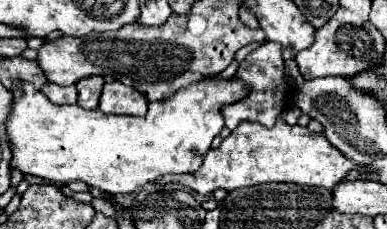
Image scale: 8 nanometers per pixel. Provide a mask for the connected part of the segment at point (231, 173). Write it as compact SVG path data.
M281 118L273 128L265 128L257 122L241 122L231 136L227 136L217 150L209 150L203 158L203 166L195 174L173 174L163 176L157 182L169 184L179 182L199 194L211 194L217 188L227 192L267 184L267 182L291 182L301 186L323 186L333 188L351 170L359 168L343 152L339 152L323 134L311 134L307 128L289 126Z

